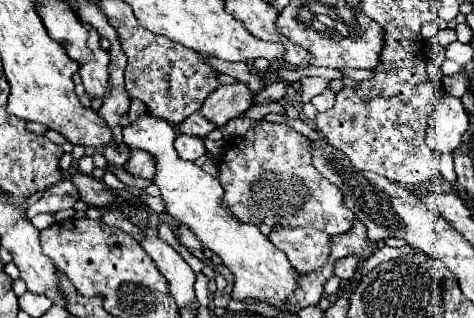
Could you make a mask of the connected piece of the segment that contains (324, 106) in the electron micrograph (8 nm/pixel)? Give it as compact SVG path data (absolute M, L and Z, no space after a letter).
M325 90L325 92L317 94L317 96L311 100L311 104L317 108L317 112L329 110L329 108L335 104L335 94L333 94L333 90Z

